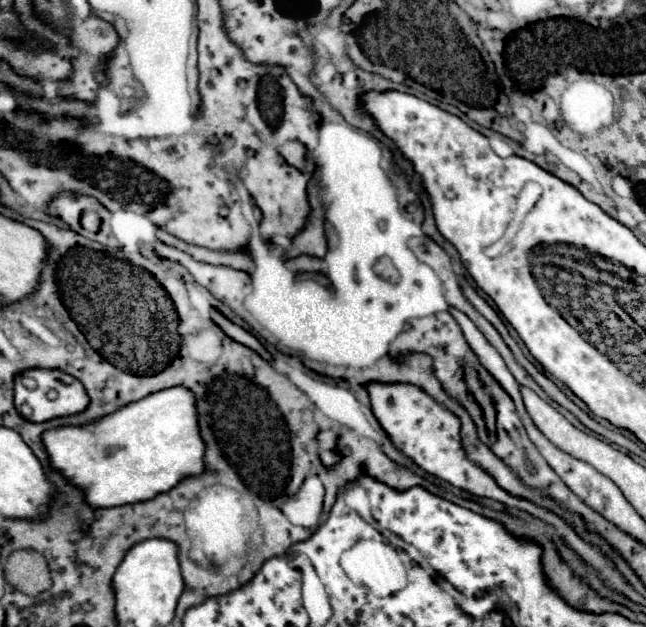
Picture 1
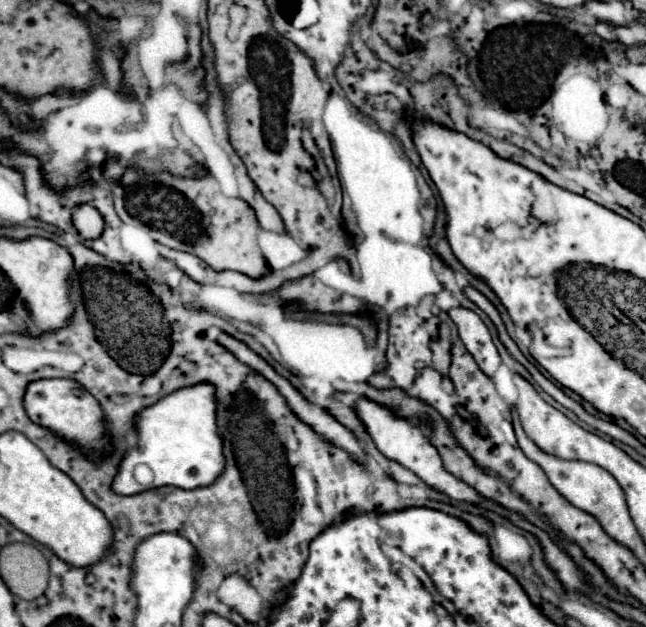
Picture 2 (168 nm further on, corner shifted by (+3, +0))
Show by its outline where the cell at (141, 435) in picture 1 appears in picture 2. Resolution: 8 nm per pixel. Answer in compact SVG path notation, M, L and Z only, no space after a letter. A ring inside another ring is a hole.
M196 384L180 388L156 402L154 406L138 412L138 448L126 452L112 490L124 496L146 490L134 478L134 468L138 464L146 464L152 468L152 488L178 486L190 490L198 486L210 486L222 474L226 464L222 456L222 436L218 436L216 408L216 388L212 384Z

